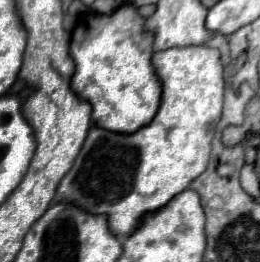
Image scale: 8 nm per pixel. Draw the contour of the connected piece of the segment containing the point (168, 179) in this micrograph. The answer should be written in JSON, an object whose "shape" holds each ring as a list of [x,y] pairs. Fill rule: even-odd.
{"shape":[[[204,45],[166,49],[152,55],[152,67],[162,83],[160,109],[154,119],[134,133],[114,133],[92,125],[80,155],[60,181],[54,197],[54,203],[68,203],[84,209],[90,215],[106,215],[110,233],[116,237],[132,235],[144,223],[146,213],[156,213],[166,207],[170,199],[188,189],[190,183],[206,171],[216,123],[220,121],[222,113],[224,77],[218,49],[210,49]]]}

